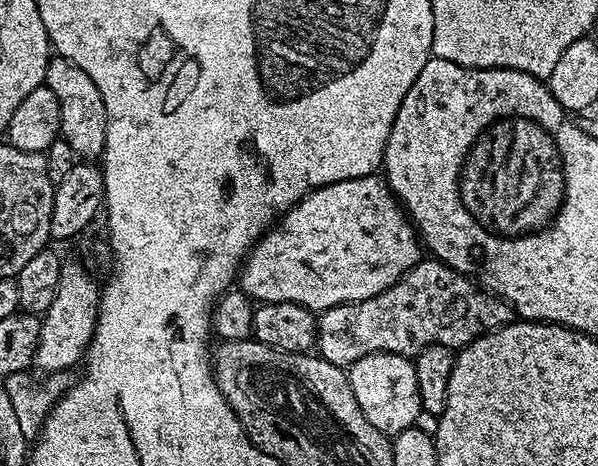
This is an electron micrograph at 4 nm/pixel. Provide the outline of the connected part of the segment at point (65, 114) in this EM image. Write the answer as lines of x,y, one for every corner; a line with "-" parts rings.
56,55
48,62
44,84
50,87
50,91
54,91
54,95
58,95
60,131
63,141
70,143
70,147
74,147
77,158
99,158
106,147
108,116
102,91
94,87
94,79
90,79
90,75
86,75
86,71
82,71
82,67
78,67
76,62

